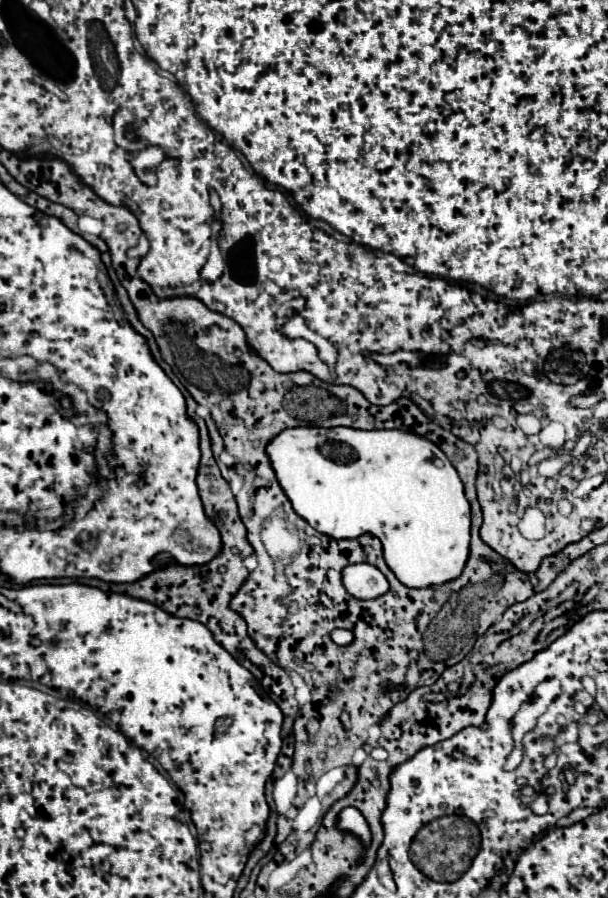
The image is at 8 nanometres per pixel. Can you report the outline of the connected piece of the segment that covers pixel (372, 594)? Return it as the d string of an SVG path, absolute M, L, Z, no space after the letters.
M367 563L349 565L343 569L343 585L355 599L375 599L389 591L385 575Z

